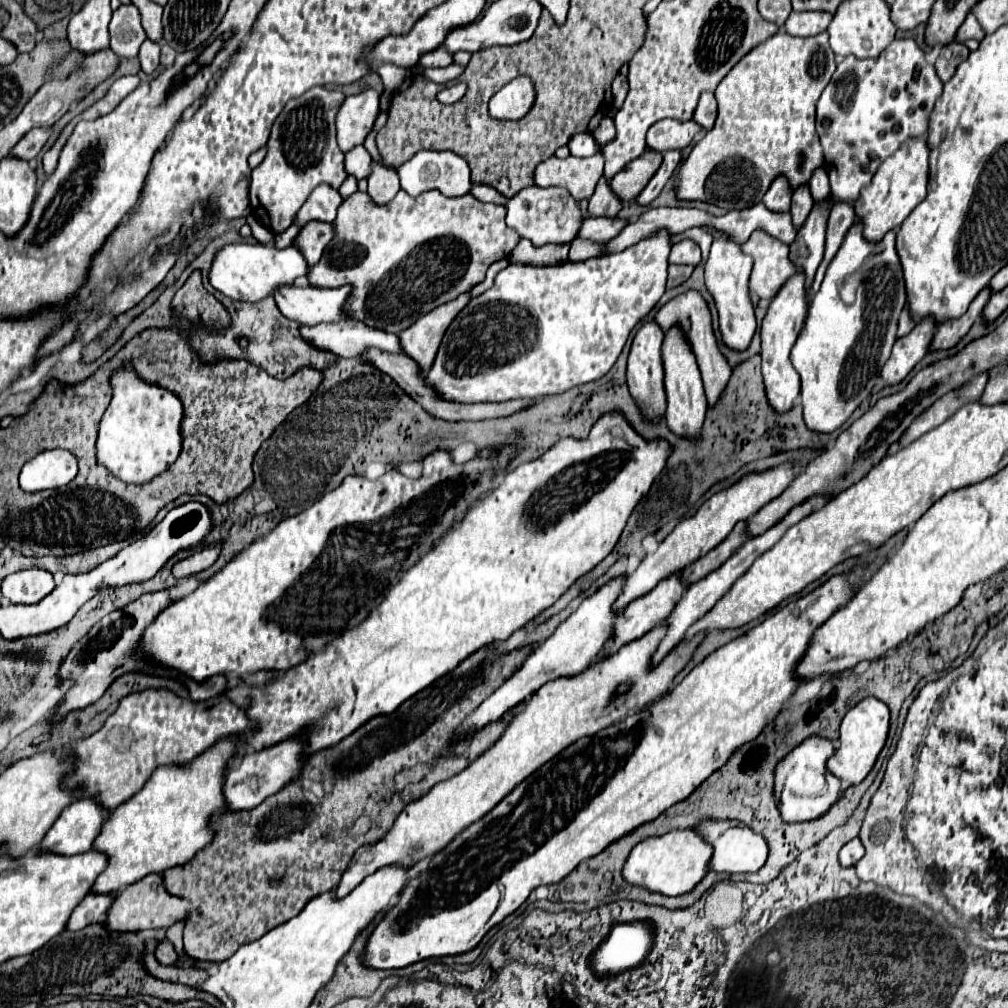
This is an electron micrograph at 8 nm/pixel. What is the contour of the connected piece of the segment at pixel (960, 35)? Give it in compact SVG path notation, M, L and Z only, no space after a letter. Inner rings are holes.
M967 14L965 22L959 26L957 30L957 36L955 36L955 42L965 42L969 38L975 38L975 40L981 40L985 36L983 28L979 26L979 22L973 18L973 14Z

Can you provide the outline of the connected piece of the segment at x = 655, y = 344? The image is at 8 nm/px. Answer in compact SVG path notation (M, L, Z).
M655 320L643 322L641 330L637 330L631 352L629 352L629 362L627 362L627 386L631 390L631 396L641 404L643 414L647 418L661 418L665 414L665 388L663 388L663 362L661 362L661 342L663 342L663 332L661 326L657 326Z

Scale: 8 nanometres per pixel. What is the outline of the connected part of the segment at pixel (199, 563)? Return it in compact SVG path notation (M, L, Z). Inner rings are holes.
M211 546L211 548L205 548L185 560L179 560L175 566L173 566L173 576L175 578L185 578L185 576L191 576L191 574L197 574L205 568L209 568L219 556L219 548Z

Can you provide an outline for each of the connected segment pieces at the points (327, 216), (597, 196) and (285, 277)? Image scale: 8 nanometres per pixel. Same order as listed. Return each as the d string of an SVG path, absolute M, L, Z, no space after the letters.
M321 184L311 192L311 196L303 204L303 208L297 212L295 224L303 226L305 222L309 222L309 218L333 222L341 204L343 204L343 196L339 194L339 190L329 184Z
M601 178L601 182L595 188L595 194L589 200L589 216L617 216L617 212L621 210L621 200L611 192L609 182L605 178Z
M229 244L223 250L217 252L209 282L213 284L215 290L223 292L227 298L233 300L243 300L243 302L259 302L267 296L271 296L277 288L281 286L293 286L297 278L307 276L309 264L297 248L275 248L275 246L265 246L265 244Z

